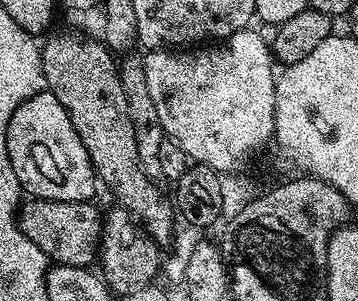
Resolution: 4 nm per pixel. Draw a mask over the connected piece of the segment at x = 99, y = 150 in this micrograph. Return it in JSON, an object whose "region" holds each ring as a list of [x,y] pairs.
{"region":[[[58,31],[45,36],[46,44],[41,44],[42,68],[46,90],[52,92],[56,101],[64,105],[68,113],[68,121],[72,121],[72,129],[76,129],[76,137],[84,145],[88,157],[94,166],[94,174],[110,186],[110,191],[115,195],[117,206],[123,207],[141,223],[142,228],[154,238],[159,245],[169,244],[176,234],[174,219],[176,220],[176,207],[171,196],[166,195],[157,187],[155,180],[147,175],[146,170],[140,165],[140,157],[136,153],[136,135],[132,133],[132,117],[128,117],[126,108],[126,94],[122,84],[122,73],[119,60],[115,52],[97,38],[89,39],[78,31]]]}

